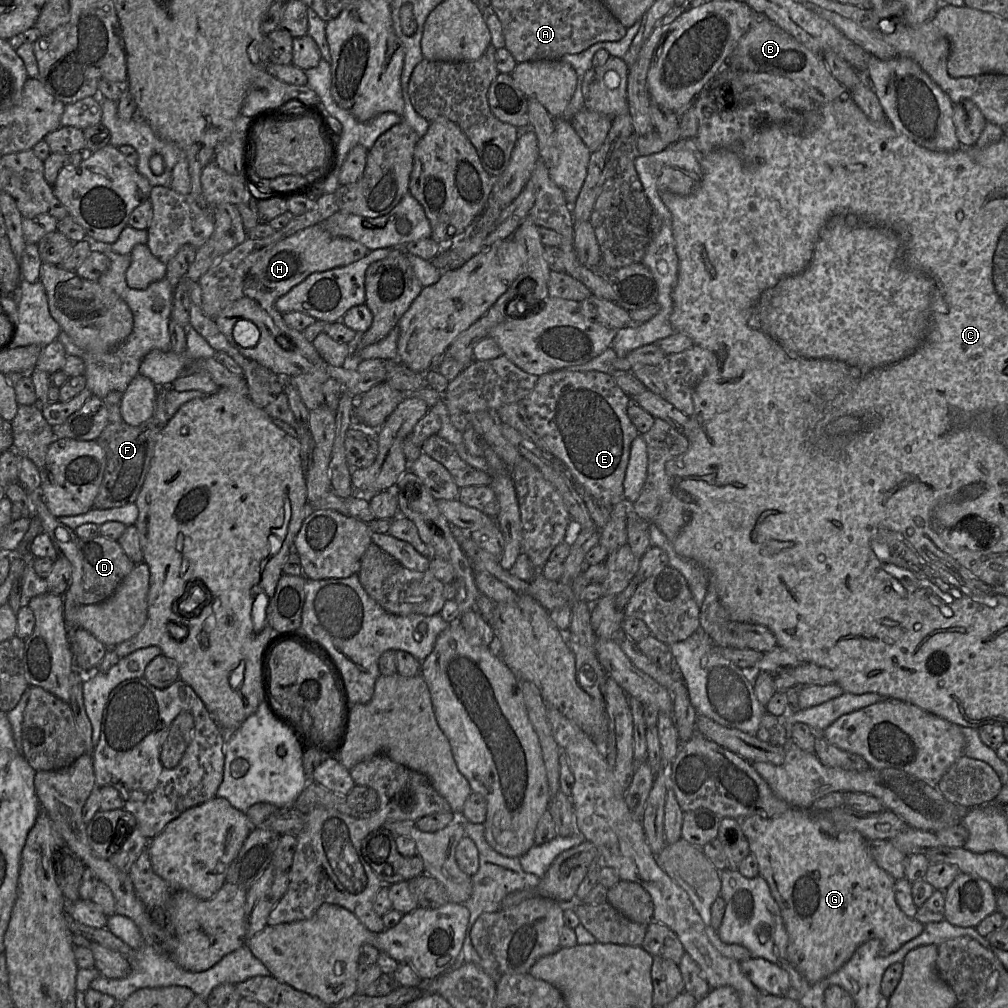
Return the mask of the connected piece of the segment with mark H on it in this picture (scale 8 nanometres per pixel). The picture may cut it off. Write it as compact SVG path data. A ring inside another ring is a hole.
M321 223L315 224L281 240L258 258L244 279L244 296L255 300L268 313L283 339L295 346L302 356L313 365L323 365L325 361L302 332L286 325L283 314L275 308L275 302L310 274L350 265L362 259L368 252L361 243L350 238L333 236Z

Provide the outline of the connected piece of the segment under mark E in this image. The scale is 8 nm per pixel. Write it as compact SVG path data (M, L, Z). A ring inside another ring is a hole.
M555 370L539 376L531 393L522 401L531 427L544 442L546 451L563 464L575 484L609 507L625 500L623 481L631 443L639 432L627 414L631 397L623 392L611 374L596 370Z

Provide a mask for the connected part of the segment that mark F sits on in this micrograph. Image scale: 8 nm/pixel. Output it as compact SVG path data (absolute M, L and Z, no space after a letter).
M158 389L153 416L140 425L129 425L120 412L122 396L123 392L112 391L103 399L108 412L108 423L96 441L105 452L106 467L93 503L95 509L119 508L135 503L149 471L158 436L171 419L168 419L165 410L165 392L159 393Z

